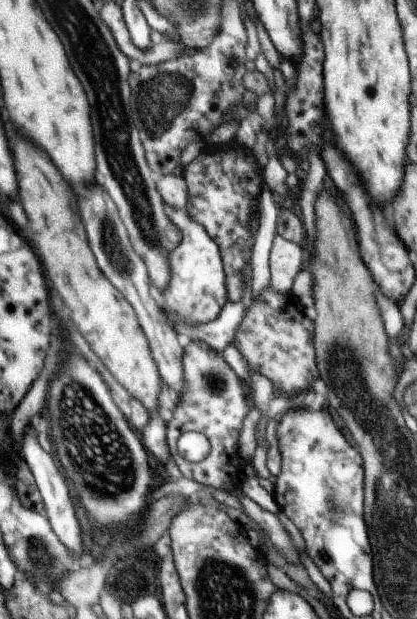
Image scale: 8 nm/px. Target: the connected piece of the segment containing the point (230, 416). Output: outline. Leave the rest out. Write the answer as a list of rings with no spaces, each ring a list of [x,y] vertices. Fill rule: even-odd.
[[[192,340],[183,348],[183,378],[184,390],[176,397],[172,417],[164,429],[168,452],[182,477],[201,483],[205,488],[225,491],[227,483],[231,483],[231,475],[237,475],[243,463],[237,455],[237,435],[243,413],[247,415],[247,395],[243,391],[243,383],[223,357],[200,340]],[[183,432],[199,432],[207,438],[210,448],[205,459],[191,463],[179,455],[176,441]]]

